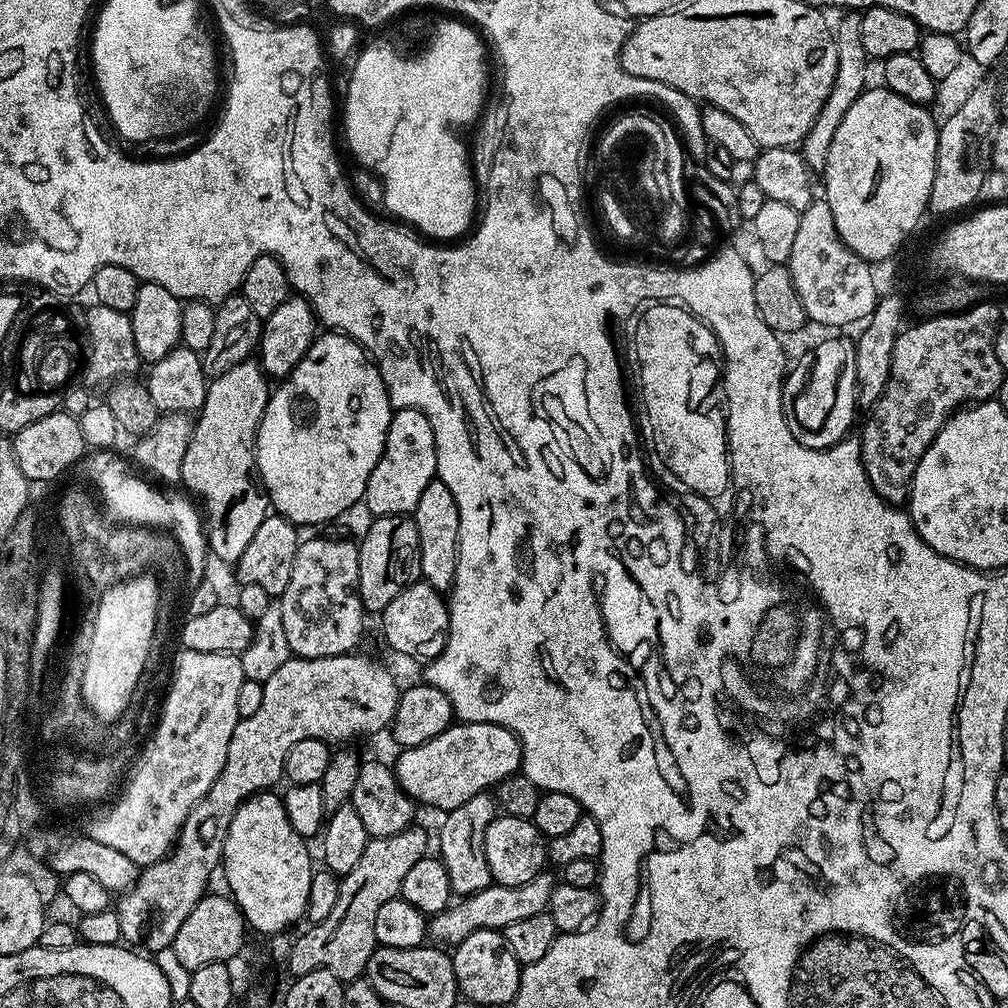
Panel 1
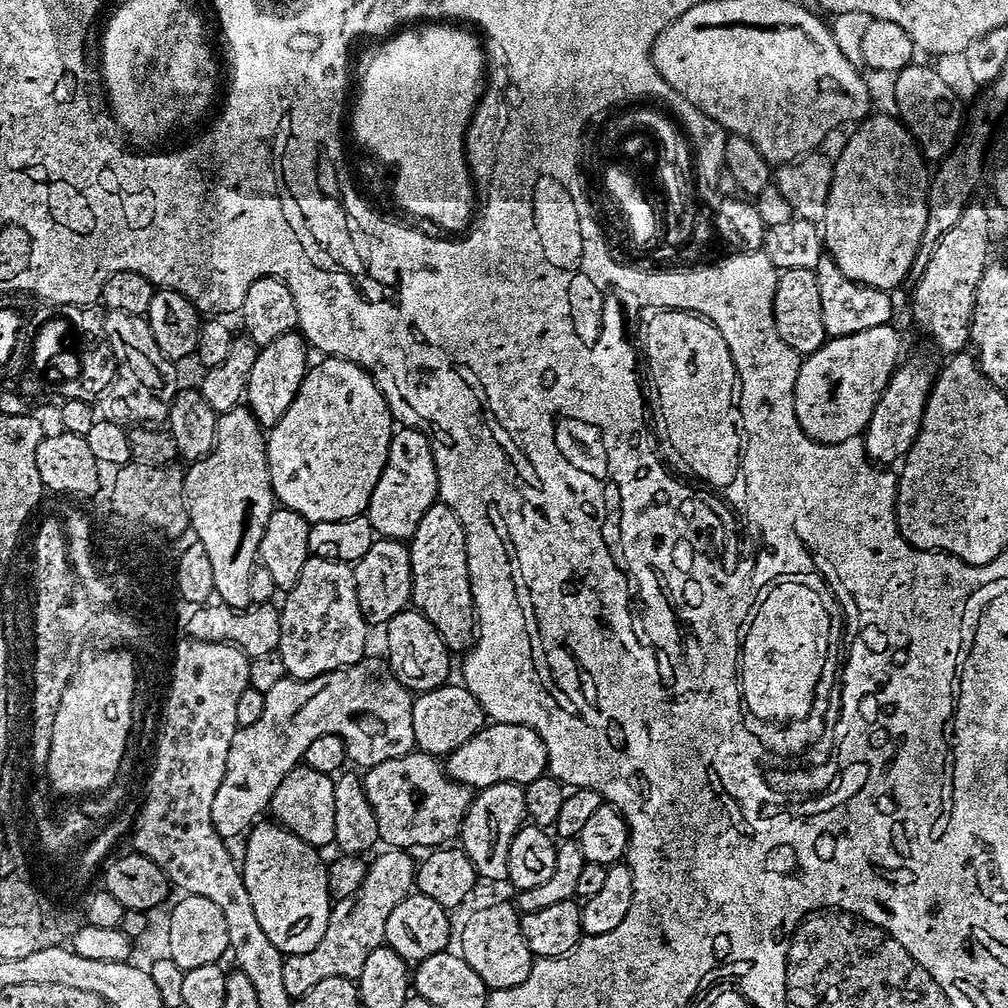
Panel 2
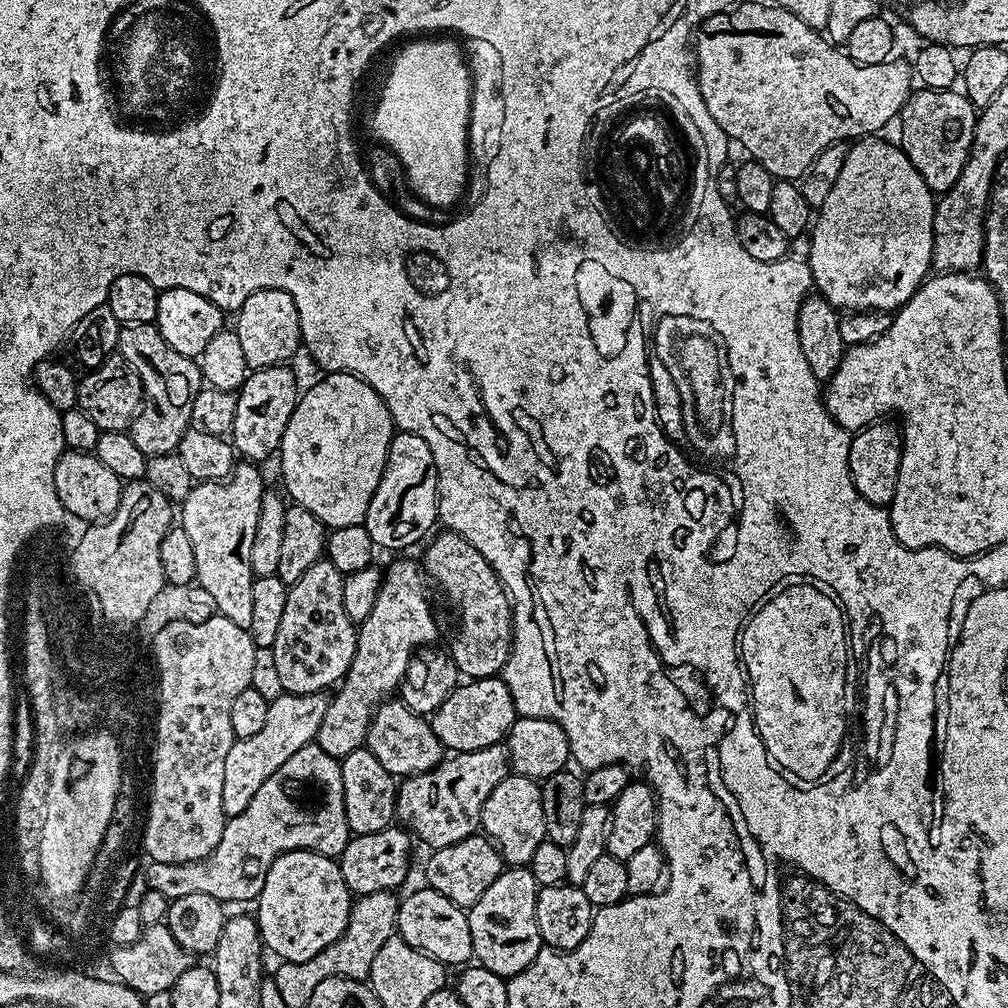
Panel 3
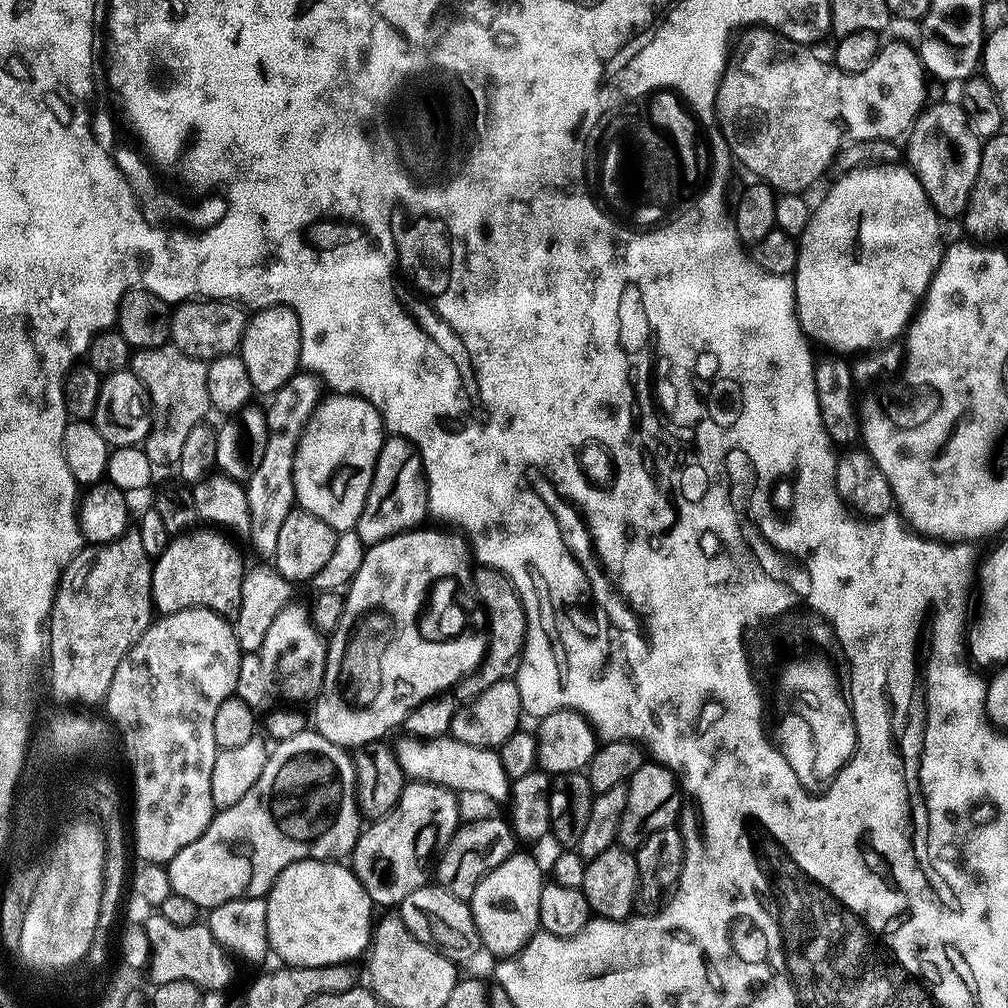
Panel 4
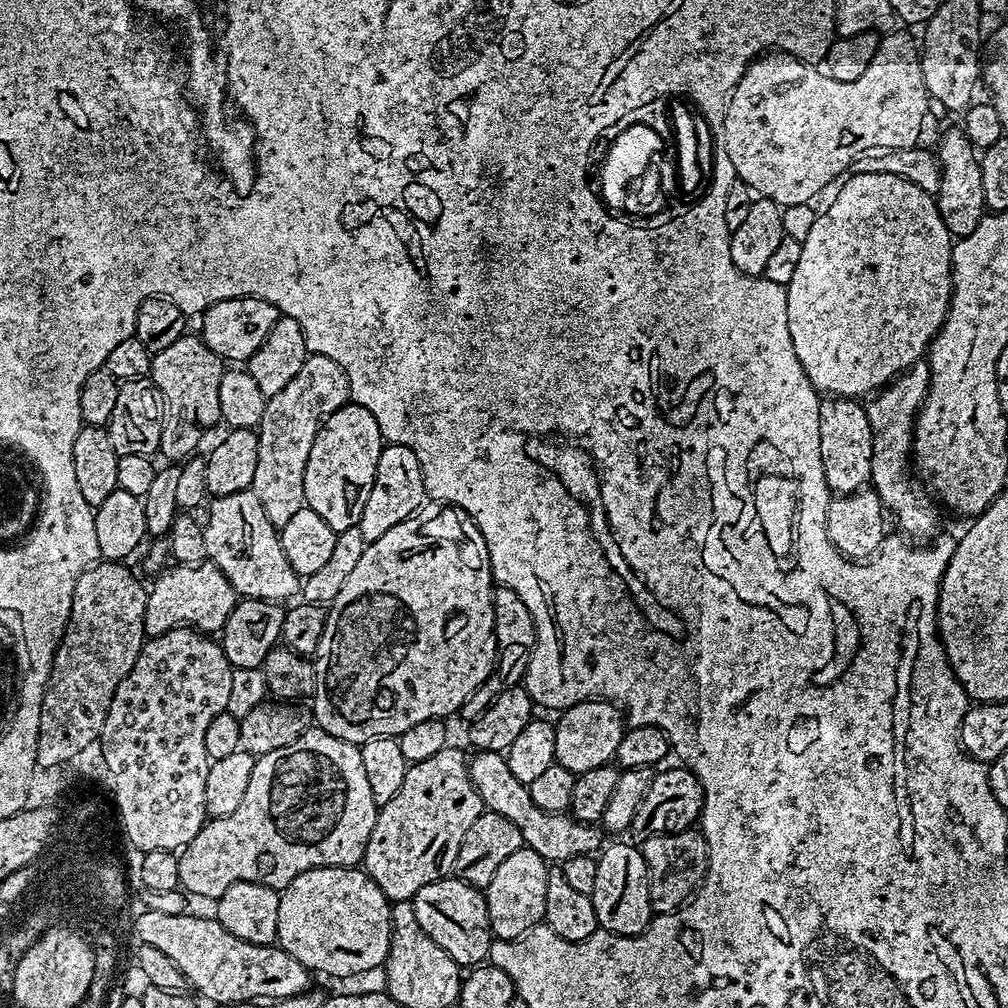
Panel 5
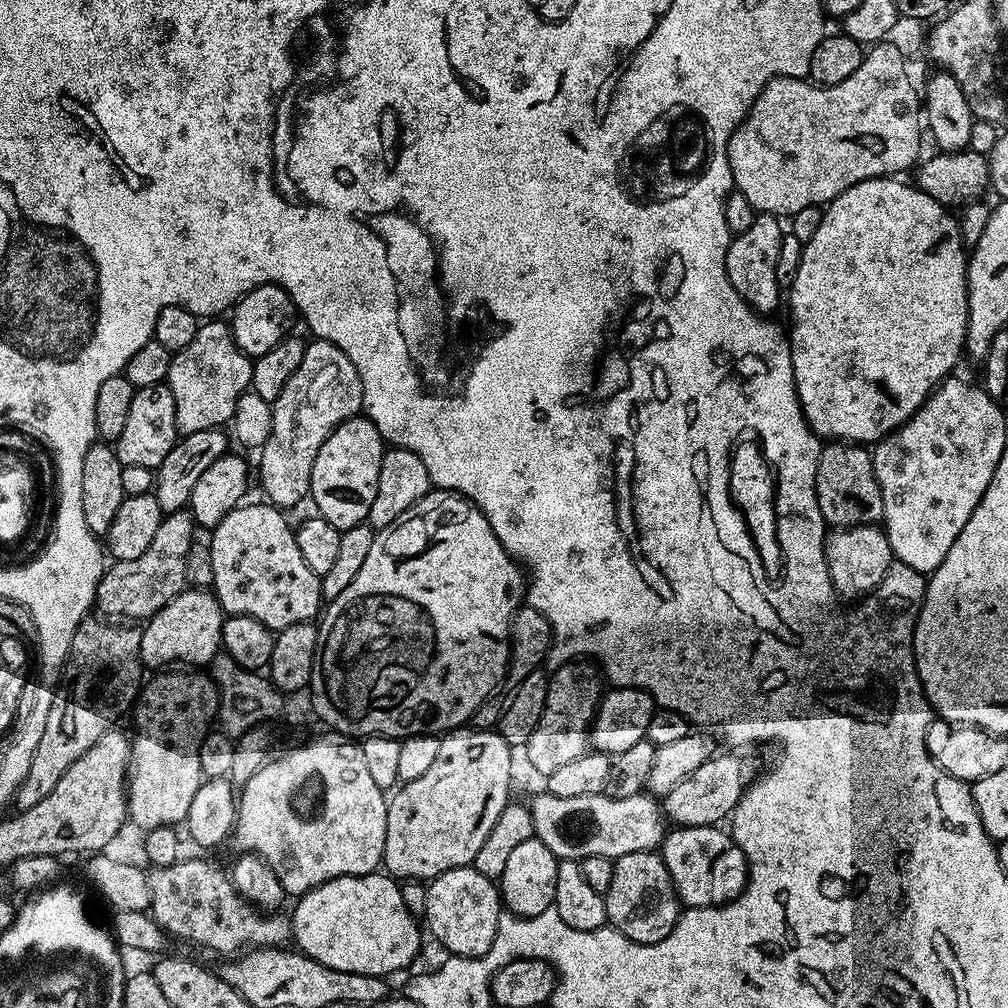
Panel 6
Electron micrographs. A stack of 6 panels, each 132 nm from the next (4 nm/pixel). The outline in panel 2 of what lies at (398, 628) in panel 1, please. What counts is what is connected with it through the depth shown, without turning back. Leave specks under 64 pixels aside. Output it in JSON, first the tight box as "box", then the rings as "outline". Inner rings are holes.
{"box":[386,606,453,694],"outline":[[[409,606],[388,620],[386,631],[388,631],[386,663],[389,670],[398,678],[398,682],[402,682],[404,688],[413,694],[419,694],[449,683],[448,671],[452,668],[451,658],[453,657],[442,634],[438,634],[438,630],[430,626],[430,618],[426,618]]]}

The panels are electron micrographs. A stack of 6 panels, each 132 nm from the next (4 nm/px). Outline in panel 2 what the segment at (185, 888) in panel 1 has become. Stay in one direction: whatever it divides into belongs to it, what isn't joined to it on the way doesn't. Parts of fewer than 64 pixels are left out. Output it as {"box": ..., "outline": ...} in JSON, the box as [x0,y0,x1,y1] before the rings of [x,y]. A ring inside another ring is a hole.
{"box":[210,658,416,838],"outline":[[[361,658],[348,668],[339,668],[309,680],[285,678],[270,686],[270,690],[264,693],[262,715],[258,717],[258,722],[250,722],[250,726],[245,728],[239,727],[234,734],[234,742],[226,758],[226,774],[218,786],[218,794],[214,794],[214,806],[210,806],[210,818],[217,834],[225,838],[243,837],[261,819],[260,811],[271,805],[278,782],[282,782],[282,778],[286,778],[286,774],[303,761],[306,746],[310,746],[314,738],[322,738],[322,734],[342,738],[347,759],[351,763],[353,760],[360,770],[373,768],[378,762],[386,762],[386,758],[398,758],[416,748],[414,724],[410,722],[413,693],[398,682],[383,659],[368,659]]]}

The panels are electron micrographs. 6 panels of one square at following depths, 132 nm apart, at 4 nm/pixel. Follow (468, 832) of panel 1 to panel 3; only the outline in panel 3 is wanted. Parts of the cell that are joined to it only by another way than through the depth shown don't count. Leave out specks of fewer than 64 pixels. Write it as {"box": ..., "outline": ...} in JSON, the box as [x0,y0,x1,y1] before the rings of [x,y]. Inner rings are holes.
{"box":[480,774,545,868],"outline":[[[509,774],[505,780],[494,786],[490,798],[482,806],[480,828],[500,850],[505,865],[522,868],[527,866],[534,856],[534,850],[545,840],[544,819],[542,818],[542,794],[537,781]]]}

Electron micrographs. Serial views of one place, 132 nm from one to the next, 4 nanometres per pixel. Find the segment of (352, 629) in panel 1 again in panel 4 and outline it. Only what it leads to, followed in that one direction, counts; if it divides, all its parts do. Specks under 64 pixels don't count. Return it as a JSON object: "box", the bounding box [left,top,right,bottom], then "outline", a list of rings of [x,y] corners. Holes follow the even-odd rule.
{"box":[259,602,328,701],"outline":[[[290,602],[274,618],[259,653],[266,679],[270,681],[273,693],[284,700],[315,701],[324,685],[326,662],[328,661],[328,640],[318,627],[313,613],[297,602]]]}

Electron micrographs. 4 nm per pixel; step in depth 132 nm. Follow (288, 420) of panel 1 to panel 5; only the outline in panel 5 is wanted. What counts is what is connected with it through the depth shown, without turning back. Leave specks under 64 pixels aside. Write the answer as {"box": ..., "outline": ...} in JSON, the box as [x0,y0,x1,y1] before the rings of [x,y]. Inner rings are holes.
{"box":[304,403,382,529],"outline":[[[346,403],[334,414],[330,414],[320,425],[318,434],[314,438],[314,446],[310,446],[310,458],[304,471],[304,503],[312,508],[334,529],[357,527],[362,518],[366,489],[372,484],[374,465],[380,457],[382,437],[378,430],[378,422],[370,414],[370,410],[358,408],[351,403]]]}

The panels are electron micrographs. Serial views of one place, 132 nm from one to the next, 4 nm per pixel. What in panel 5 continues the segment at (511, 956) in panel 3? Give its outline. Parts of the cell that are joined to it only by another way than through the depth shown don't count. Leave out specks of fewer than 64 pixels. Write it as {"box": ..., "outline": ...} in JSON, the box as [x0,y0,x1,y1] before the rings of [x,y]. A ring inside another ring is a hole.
{"box":[486,846,549,941],"outline":[[[527,846],[514,850],[514,854],[498,866],[486,889],[488,917],[495,939],[519,941],[520,937],[543,921],[549,871],[549,861],[543,860],[533,848]]]}

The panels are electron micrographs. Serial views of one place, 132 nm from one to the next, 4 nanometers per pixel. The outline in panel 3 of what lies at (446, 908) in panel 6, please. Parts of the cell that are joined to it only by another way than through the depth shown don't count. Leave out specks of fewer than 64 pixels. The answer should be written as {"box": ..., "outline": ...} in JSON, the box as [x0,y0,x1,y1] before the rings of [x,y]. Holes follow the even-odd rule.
{"box":[396,886,473,966],"outline":[[[421,886],[417,892],[412,892],[400,900],[400,909],[396,915],[396,932],[410,946],[425,952],[439,964],[464,966],[473,959],[467,911],[450,902],[450,898],[442,898],[442,894],[438,894],[433,888]]]}

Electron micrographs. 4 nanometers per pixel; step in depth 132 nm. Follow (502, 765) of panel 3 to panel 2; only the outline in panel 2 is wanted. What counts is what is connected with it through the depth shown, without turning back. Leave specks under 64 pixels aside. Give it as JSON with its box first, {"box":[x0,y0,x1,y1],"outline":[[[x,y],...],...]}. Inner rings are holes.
{"box":[362,750,474,850],"outline":[[[419,750],[378,762],[363,773],[362,779],[378,822],[379,843],[390,848],[431,850],[455,841],[474,795],[473,789],[448,777],[437,757]]]}

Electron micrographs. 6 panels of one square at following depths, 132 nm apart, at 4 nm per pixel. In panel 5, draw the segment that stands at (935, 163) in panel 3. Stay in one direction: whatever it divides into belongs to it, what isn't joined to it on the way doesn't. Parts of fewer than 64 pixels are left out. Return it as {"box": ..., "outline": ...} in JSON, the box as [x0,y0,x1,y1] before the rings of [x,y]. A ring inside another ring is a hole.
{"box":[934,127,986,238],"outline":[[[959,127],[952,128],[934,148],[936,158],[940,161],[940,185],[934,193],[936,209],[946,222],[946,230],[954,238],[969,236],[986,214],[984,195],[982,194],[982,170],[977,149],[968,140],[967,134]]]}

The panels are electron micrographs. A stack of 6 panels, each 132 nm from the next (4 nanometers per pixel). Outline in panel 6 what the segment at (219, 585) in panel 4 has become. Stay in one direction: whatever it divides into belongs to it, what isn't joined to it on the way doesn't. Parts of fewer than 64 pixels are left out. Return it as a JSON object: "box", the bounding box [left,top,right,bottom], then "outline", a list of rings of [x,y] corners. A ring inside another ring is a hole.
{"box":[140,587,226,670],"outline":[[[189,587],[187,590],[179,592],[166,606],[162,606],[162,610],[158,610],[158,614],[154,614],[143,625],[140,634],[141,661],[143,661],[147,667],[149,664],[150,667],[156,668],[152,670],[160,670],[165,666],[175,665],[172,664],[175,660],[181,660],[181,662],[184,663],[181,665],[184,666],[211,665],[212,659],[217,656],[222,648],[220,635],[224,629],[225,619],[226,613],[211,591]]]}

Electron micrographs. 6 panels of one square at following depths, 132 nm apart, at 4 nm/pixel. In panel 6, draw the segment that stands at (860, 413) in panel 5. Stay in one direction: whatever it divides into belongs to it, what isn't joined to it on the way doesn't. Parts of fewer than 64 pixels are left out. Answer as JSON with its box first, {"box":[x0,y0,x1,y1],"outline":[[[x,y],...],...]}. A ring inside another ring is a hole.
{"box":[816,442,884,528],"outline":[[[828,442],[821,447],[816,466],[816,497],[820,519],[832,528],[876,524],[884,515],[882,490],[874,474],[871,451],[855,442]]]}

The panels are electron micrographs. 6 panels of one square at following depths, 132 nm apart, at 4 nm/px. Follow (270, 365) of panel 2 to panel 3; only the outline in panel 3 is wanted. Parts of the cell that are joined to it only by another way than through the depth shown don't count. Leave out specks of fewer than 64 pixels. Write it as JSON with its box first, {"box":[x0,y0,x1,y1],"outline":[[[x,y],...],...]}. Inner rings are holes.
{"box":[230,364,298,462],"outline":[[[288,364],[249,371],[243,386],[236,392],[236,409],[230,433],[230,443],[245,461],[261,462],[281,451],[286,434],[286,422],[294,414],[298,399],[296,376]]]}

